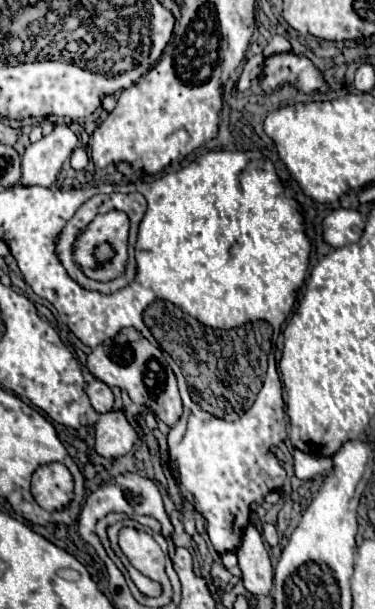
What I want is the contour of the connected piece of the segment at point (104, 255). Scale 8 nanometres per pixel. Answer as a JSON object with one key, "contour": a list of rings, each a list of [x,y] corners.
{"contour":[[[102,243],[102,245],[98,245],[98,247],[94,249],[94,255],[96,255],[98,265],[106,265],[106,263],[114,257],[114,249],[112,249],[110,243]]]}

